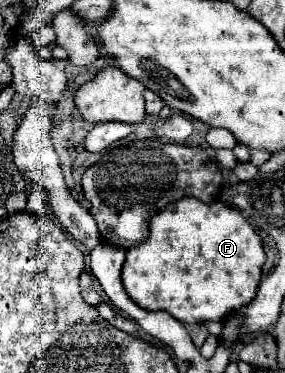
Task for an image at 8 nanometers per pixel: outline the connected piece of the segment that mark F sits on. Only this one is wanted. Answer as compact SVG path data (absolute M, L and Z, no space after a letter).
M180 198L152 216L148 230L148 238L126 252L126 262L122 266L126 294L144 310L164 310L182 324L208 320L222 322L256 298L266 252L260 236L236 208L226 206L224 202L204 204L196 198Z

